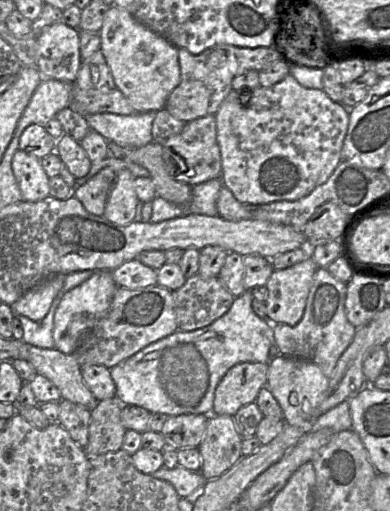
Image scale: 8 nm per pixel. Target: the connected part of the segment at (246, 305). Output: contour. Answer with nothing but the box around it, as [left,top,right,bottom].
[111,290,274,417]

